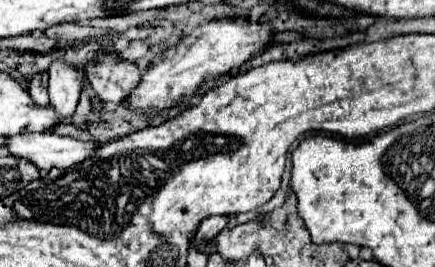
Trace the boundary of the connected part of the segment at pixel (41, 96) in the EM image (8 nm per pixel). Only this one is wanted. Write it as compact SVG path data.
M37 72L29 82L29 94L35 100L35 104L39 104L39 106L47 106L49 104L47 82L49 82L49 74L47 72Z

